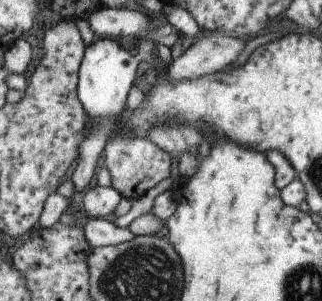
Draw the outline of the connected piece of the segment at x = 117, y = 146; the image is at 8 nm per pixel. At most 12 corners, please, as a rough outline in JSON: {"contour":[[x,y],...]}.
{"contour":[[153,140],[109,142],[105,166],[131,202],[163,183],[170,153]]}

